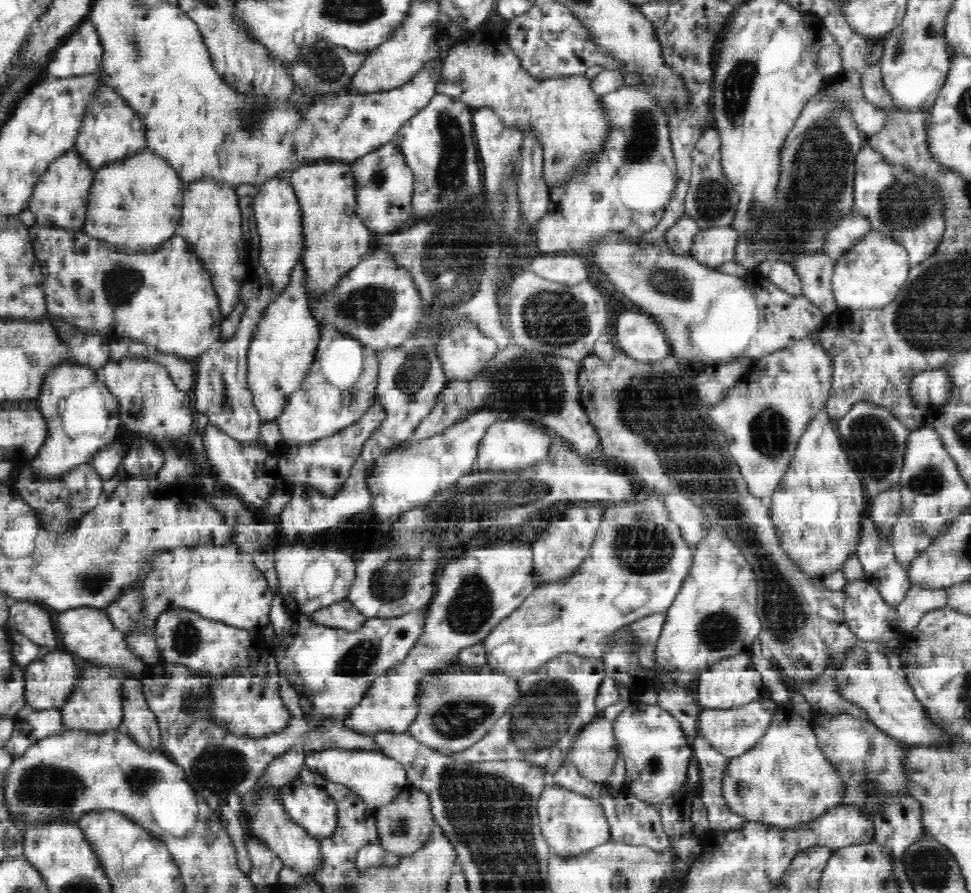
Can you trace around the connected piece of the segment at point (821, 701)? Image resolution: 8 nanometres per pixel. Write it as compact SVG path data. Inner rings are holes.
M848 648L846 652L832 654L827 659L826 668L818 676L816 682L800 683L798 689L803 698L809 702L811 712L818 714L818 710L830 710L830 714L842 714L842 710L856 710L853 718L864 718L864 712L861 708L854 706L851 702L841 697L841 691L837 690L834 684L836 672L841 668L841 662L848 657L849 652L854 648Z

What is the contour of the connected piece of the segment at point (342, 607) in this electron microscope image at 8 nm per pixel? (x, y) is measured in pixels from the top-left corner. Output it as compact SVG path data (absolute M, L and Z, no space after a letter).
M342 600L334 603L332 606L321 608L310 614L318 626L337 627L338 630L358 630L366 617L354 608L354 605L348 600Z

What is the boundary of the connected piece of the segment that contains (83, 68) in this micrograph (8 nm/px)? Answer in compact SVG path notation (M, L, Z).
M85 20L84 24L78 28L78 32L72 33L72 36L69 37L70 40L62 48L57 48L58 52L56 52L54 60L48 64L48 68L43 68L43 70L48 70L47 76L66 78L97 74L102 62L102 43L99 41L95 27L88 20Z

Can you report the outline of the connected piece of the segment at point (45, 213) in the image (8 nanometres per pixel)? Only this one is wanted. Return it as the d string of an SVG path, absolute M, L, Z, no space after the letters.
M75 147L66 150L66 154L48 166L32 189L27 209L34 214L35 224L62 227L66 230L82 230L94 176L92 167L82 159Z

